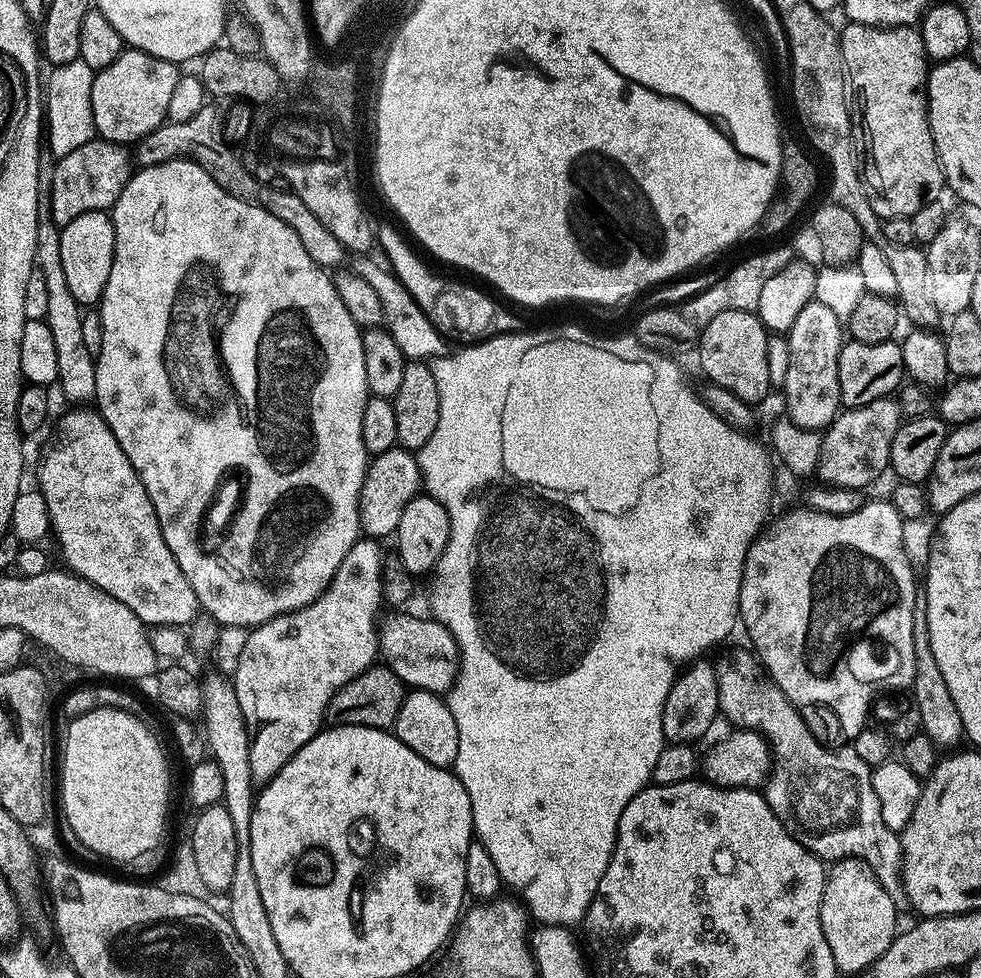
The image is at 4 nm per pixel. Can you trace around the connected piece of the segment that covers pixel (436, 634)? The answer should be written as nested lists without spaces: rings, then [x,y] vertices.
[[[392,615],[383,621],[379,631],[383,663],[409,689],[447,693],[460,674],[460,648],[450,630],[435,618],[419,620],[416,616]]]

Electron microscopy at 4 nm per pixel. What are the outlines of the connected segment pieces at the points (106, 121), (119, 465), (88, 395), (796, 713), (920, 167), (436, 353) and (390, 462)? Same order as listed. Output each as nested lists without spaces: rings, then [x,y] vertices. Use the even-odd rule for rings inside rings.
[[[128,48],[121,52],[118,58],[114,58],[114,62],[110,62],[110,66],[97,72],[94,78],[90,106],[94,110],[96,136],[102,140],[109,140],[111,144],[135,145],[136,141],[142,139],[146,134],[150,134],[150,130],[154,130],[167,121],[170,97],[174,86],[178,86],[178,78],[181,74],[181,69],[170,63],[169,60],[154,58],[150,54],[138,51],[137,48]]]
[[[76,406],[71,410],[73,412],[66,413],[57,422],[56,441],[53,442],[52,449],[49,450],[40,466],[40,492],[44,495],[45,504],[43,507],[46,509],[46,515],[50,521],[50,528],[54,536],[56,532],[56,540],[60,543],[60,552],[64,555],[65,562],[68,563],[65,565],[76,575],[81,576],[83,580],[89,580],[102,590],[106,590],[106,594],[118,598],[118,602],[130,606],[130,610],[134,610],[134,614],[138,614],[138,618],[145,626],[191,625],[201,615],[202,609],[194,590],[190,586],[190,582],[186,578],[186,574],[182,574],[174,554],[170,554],[170,546],[166,546],[166,538],[162,538],[162,526],[158,522],[158,514],[150,502],[150,494],[146,494],[146,486],[142,486],[134,466],[130,466],[130,458],[126,458],[122,446],[118,446],[118,438],[114,438],[110,426],[100,415],[99,411],[93,410],[88,406]]]
[[[42,152],[38,162],[38,234],[35,244],[35,267],[42,270],[46,281],[47,305],[45,320],[57,347],[58,388],[61,388],[70,404],[88,404],[96,397],[97,372],[95,359],[90,356],[83,341],[82,308],[66,285],[66,274],[62,269],[61,240],[59,227],[53,223],[49,210],[50,188],[53,186],[56,160],[51,153]]]
[[[736,652],[716,664],[718,702],[723,719],[725,716],[741,729],[760,733],[773,750],[773,772],[763,789],[768,805],[792,835],[821,860],[866,862],[896,909],[907,909],[910,903],[904,889],[904,851],[898,833],[882,819],[882,806],[878,806],[878,794],[874,794],[872,785],[872,768],[858,758],[855,747],[823,748],[808,729],[800,713],[803,711],[784,697],[779,686],[764,681],[757,657],[748,652]]]
[[[845,23],[845,28],[839,29],[840,45],[842,46],[842,58],[844,59],[844,70],[848,78],[848,82],[853,93],[860,95],[860,116],[858,112],[858,124],[864,127],[864,160],[862,156],[862,175],[864,184],[866,185],[866,194],[870,198],[870,206],[874,206],[874,214],[880,216],[881,221],[890,218],[898,218],[899,216],[912,217],[918,210],[922,210],[922,206],[926,206],[934,198],[938,198],[938,194],[945,191],[946,181],[944,172],[940,169],[940,159],[936,153],[934,146],[934,138],[930,134],[930,122],[928,121],[928,69],[930,61],[928,55],[924,52],[924,43],[920,37],[919,31],[912,26],[893,26],[890,28],[875,28],[874,26],[866,26],[865,24]]]
[[[360,258],[356,261],[354,268],[355,275],[361,277],[378,293],[378,298],[382,301],[382,314],[384,315],[383,327],[388,329],[388,333],[398,342],[398,350],[402,350],[405,360],[409,362],[431,362],[437,357],[445,355],[446,341],[440,332],[432,325],[430,318],[422,314],[418,302],[402,286],[402,282],[383,263],[375,264],[370,258]]]
[[[399,446],[371,457],[368,473],[364,476],[360,495],[360,520],[363,531],[372,538],[391,537],[398,526],[398,518],[415,496],[421,495],[422,475],[420,463],[407,448]]]

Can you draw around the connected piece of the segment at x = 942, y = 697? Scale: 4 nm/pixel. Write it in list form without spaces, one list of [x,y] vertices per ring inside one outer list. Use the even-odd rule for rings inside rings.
[[[924,590],[917,591],[914,606],[914,678],[910,695],[920,715],[920,726],[925,736],[938,746],[956,744],[964,736],[962,717],[958,715],[958,706],[954,706],[954,697],[942,678],[942,670],[938,670],[938,661],[934,659],[934,650],[930,650],[930,622],[927,621],[927,594]]]

